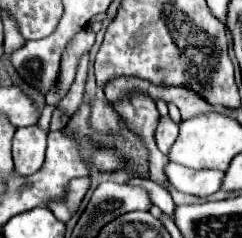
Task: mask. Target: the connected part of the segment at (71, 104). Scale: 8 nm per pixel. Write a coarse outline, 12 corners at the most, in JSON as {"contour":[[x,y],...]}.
{"contour":[[88,53],[78,59],[74,83],[58,105],[73,117],[82,105]]}

